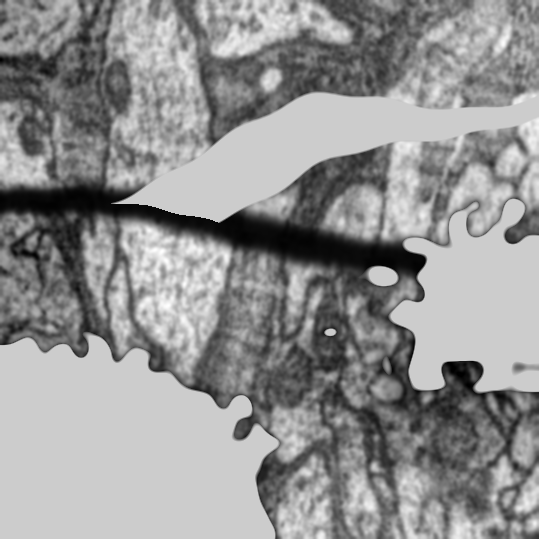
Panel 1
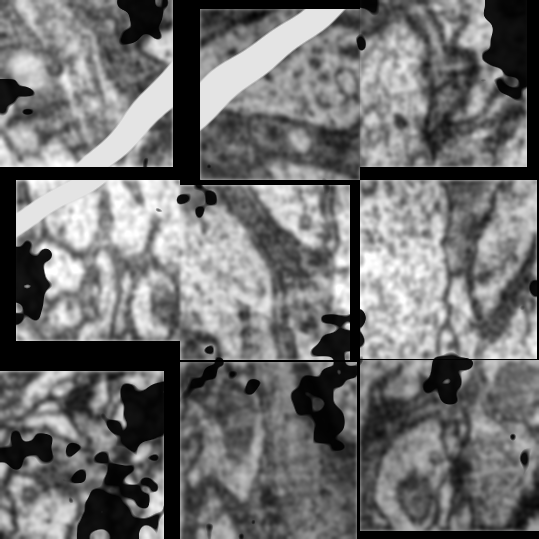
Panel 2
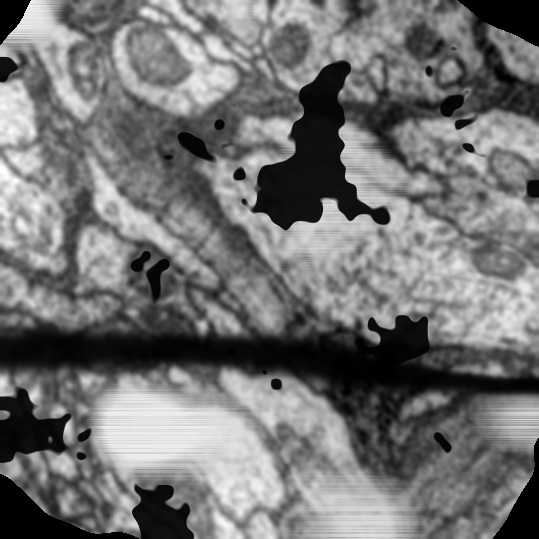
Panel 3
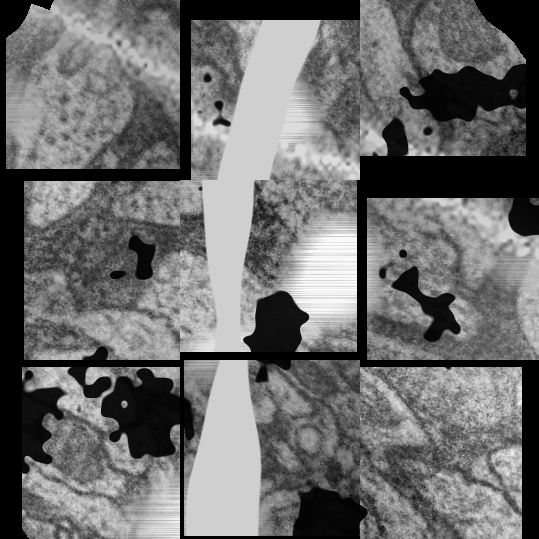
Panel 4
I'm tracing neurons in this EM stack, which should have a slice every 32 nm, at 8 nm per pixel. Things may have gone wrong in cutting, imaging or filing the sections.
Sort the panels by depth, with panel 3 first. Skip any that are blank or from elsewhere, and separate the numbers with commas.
3, 1, 2, 4

